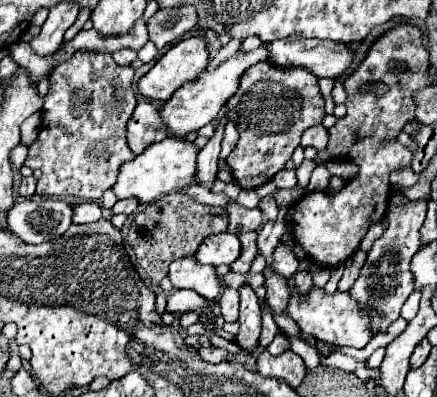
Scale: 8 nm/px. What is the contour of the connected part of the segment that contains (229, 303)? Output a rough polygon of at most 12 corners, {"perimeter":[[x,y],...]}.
{"perimeter":[[232,287],[220,293],[220,309],[226,321],[238,319],[240,295]]}

